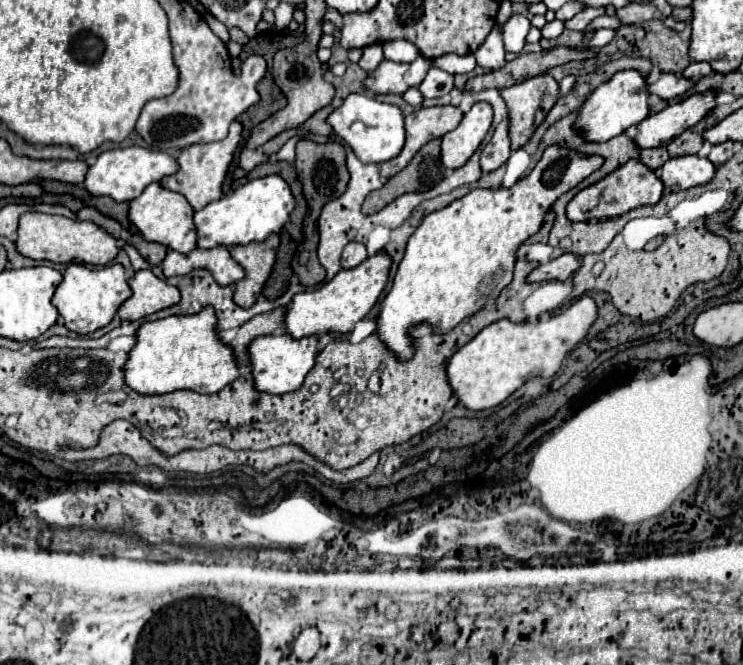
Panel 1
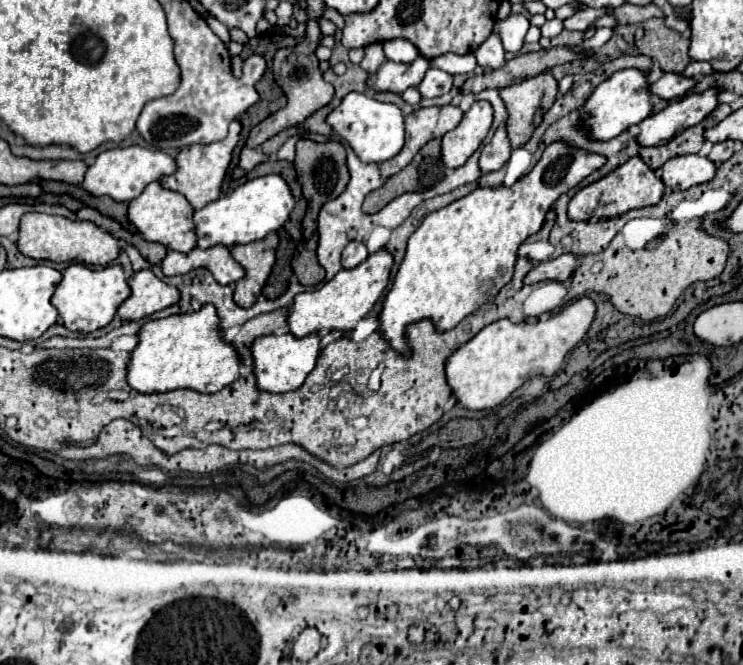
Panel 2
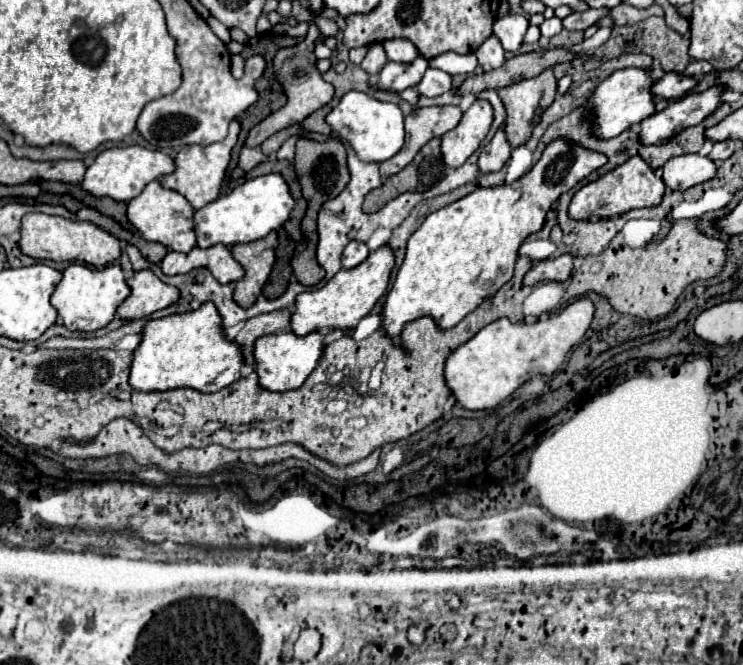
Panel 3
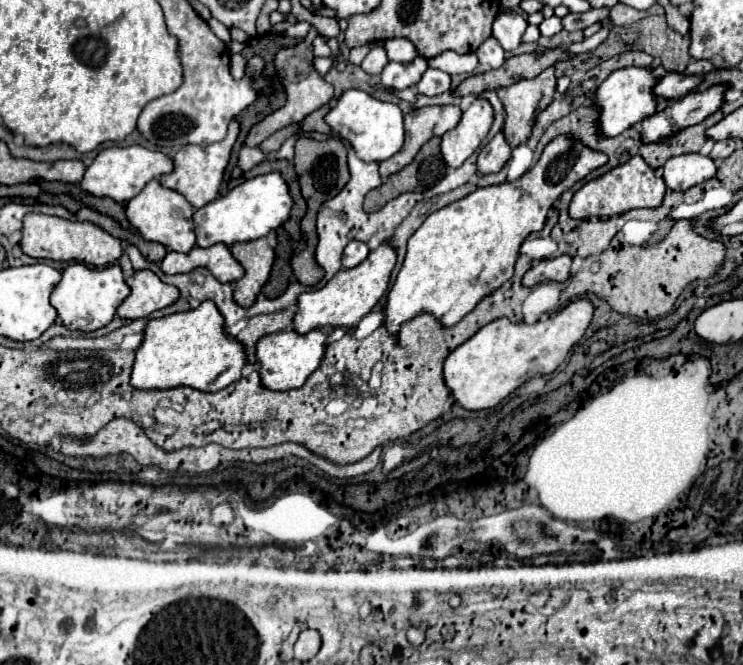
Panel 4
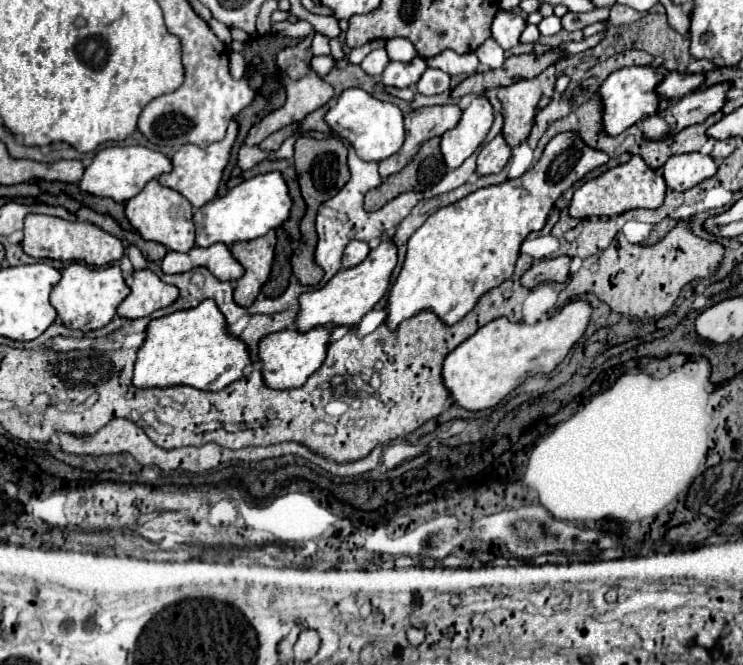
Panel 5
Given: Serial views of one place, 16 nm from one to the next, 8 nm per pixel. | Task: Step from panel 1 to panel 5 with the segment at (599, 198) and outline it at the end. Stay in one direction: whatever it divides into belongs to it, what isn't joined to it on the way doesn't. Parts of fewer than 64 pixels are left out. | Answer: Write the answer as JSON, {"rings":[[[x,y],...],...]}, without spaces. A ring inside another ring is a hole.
{"rings":[[[632,156],[626,164],[620,164],[602,176],[584,182],[572,196],[570,216],[590,218],[590,216],[614,216],[624,214],[634,208],[658,208],[664,202],[666,182],[658,176],[640,156]]]}

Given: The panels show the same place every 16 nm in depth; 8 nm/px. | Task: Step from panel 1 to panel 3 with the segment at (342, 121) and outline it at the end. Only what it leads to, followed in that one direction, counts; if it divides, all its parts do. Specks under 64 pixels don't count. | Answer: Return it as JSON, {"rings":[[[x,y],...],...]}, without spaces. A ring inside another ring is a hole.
{"rings":[[[348,92],[340,104],[326,116],[326,122],[332,126],[334,134],[346,140],[356,156],[364,162],[384,162],[392,158],[404,146],[404,116],[396,104],[380,102],[364,92]]]}

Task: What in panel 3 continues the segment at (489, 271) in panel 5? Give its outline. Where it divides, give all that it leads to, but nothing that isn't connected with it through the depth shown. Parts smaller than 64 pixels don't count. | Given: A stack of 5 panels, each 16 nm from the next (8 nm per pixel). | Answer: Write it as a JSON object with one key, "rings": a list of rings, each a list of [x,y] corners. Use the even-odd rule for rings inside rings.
{"rings":[[[558,138],[546,146],[542,152],[542,158],[536,162],[536,166],[518,178],[512,186],[496,186],[496,188],[476,188],[468,196],[444,206],[442,210],[436,210],[428,214],[422,222],[422,226],[410,236],[404,262],[396,274],[396,280],[392,284],[392,290],[386,296],[384,308],[382,308],[382,330],[392,340],[396,348],[402,346],[402,328],[404,324],[418,320],[422,316],[430,316],[440,330],[454,328],[464,316],[474,312],[484,300],[492,298],[514,274],[514,264],[518,258],[520,244],[534,232],[538,232],[544,224],[546,212],[552,208],[552,204],[560,198],[560,194],[568,192],[572,186],[576,186],[580,180],[584,180],[590,172],[598,170],[606,164],[606,156],[598,152],[584,150],[582,146],[572,146],[564,138]]]}

